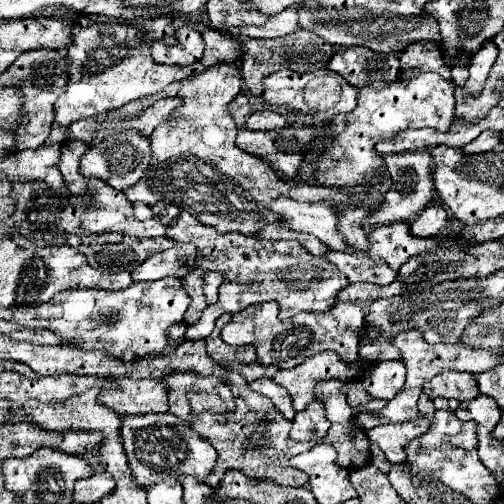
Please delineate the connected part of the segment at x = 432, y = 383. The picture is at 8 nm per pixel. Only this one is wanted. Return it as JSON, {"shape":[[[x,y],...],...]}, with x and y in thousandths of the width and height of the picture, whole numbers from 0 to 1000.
{"shape":[[[881,734],[857,754],[849,754],[841,762],[841,778],[853,790],[877,786],[877,790],[905,790],[913,798],[937,794],[952,782],[940,746],[929,738],[905,738],[905,734]]]}

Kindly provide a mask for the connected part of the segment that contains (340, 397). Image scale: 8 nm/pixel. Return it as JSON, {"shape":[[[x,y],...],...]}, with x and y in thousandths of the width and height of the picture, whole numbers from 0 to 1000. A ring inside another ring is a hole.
{"shape":[[[659,754],[659,758],[639,758],[635,766],[627,766],[627,790],[643,802],[647,810],[647,825],[655,837],[698,837],[706,833],[706,817],[690,806],[683,782],[675,778],[675,770],[687,758],[675,754]]]}

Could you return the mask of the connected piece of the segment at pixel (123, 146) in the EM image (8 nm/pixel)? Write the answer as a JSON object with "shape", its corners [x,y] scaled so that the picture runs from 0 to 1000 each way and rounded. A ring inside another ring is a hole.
{"shape":[[[250,262],[242,266],[238,274],[218,274],[218,278],[206,278],[198,282],[194,290],[183,290],[171,306],[167,306],[167,317],[159,321],[159,337],[167,349],[190,349],[190,353],[206,353],[214,365],[222,365],[226,373],[234,377],[250,377],[258,369],[266,369],[286,337],[294,333],[298,325],[298,313],[302,313],[302,302],[298,302],[298,282],[290,270],[282,270],[278,262]]]}

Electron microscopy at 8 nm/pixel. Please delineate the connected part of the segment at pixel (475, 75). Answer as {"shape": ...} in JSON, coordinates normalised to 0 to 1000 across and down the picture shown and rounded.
{"shape":[[[980,79],[960,83],[960,91],[937,111],[937,119],[933,119],[933,155],[921,171],[929,183],[948,187],[960,175],[960,163],[968,155],[972,135],[984,123],[984,111],[988,111],[988,91],[980,87]]]}

